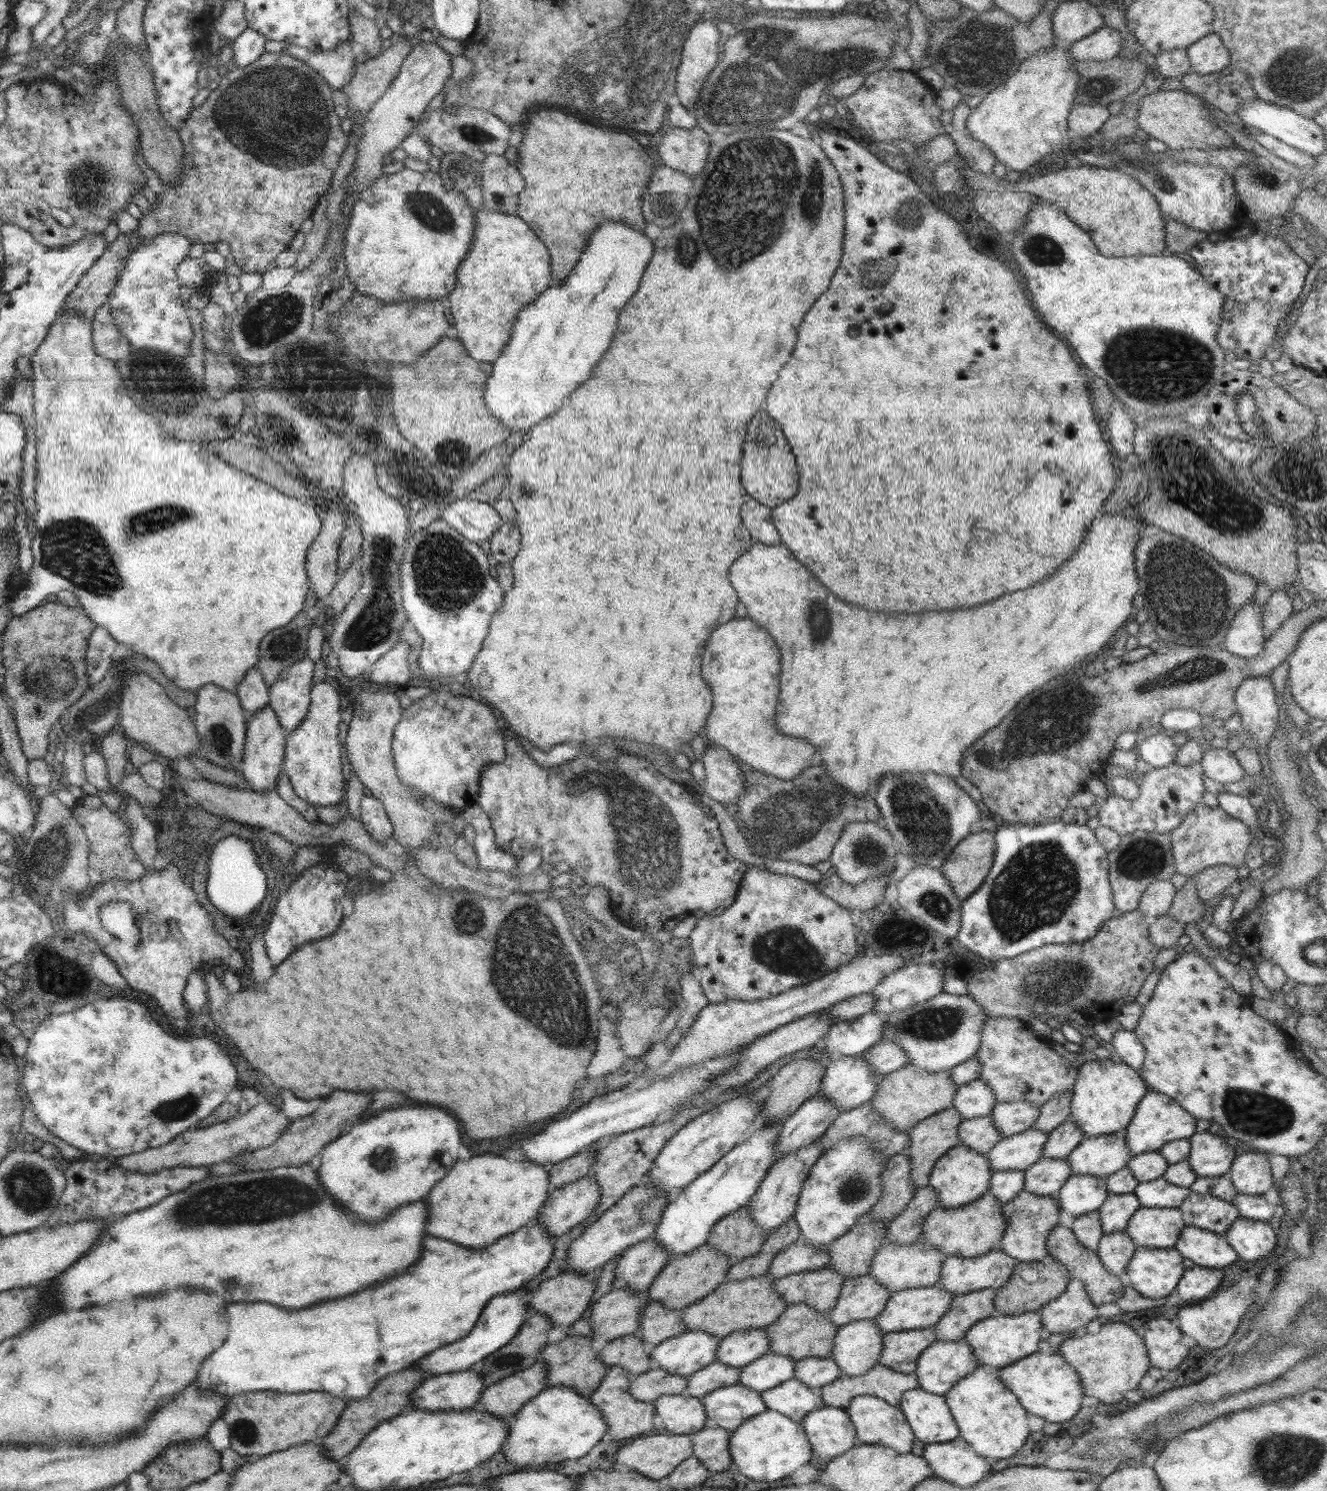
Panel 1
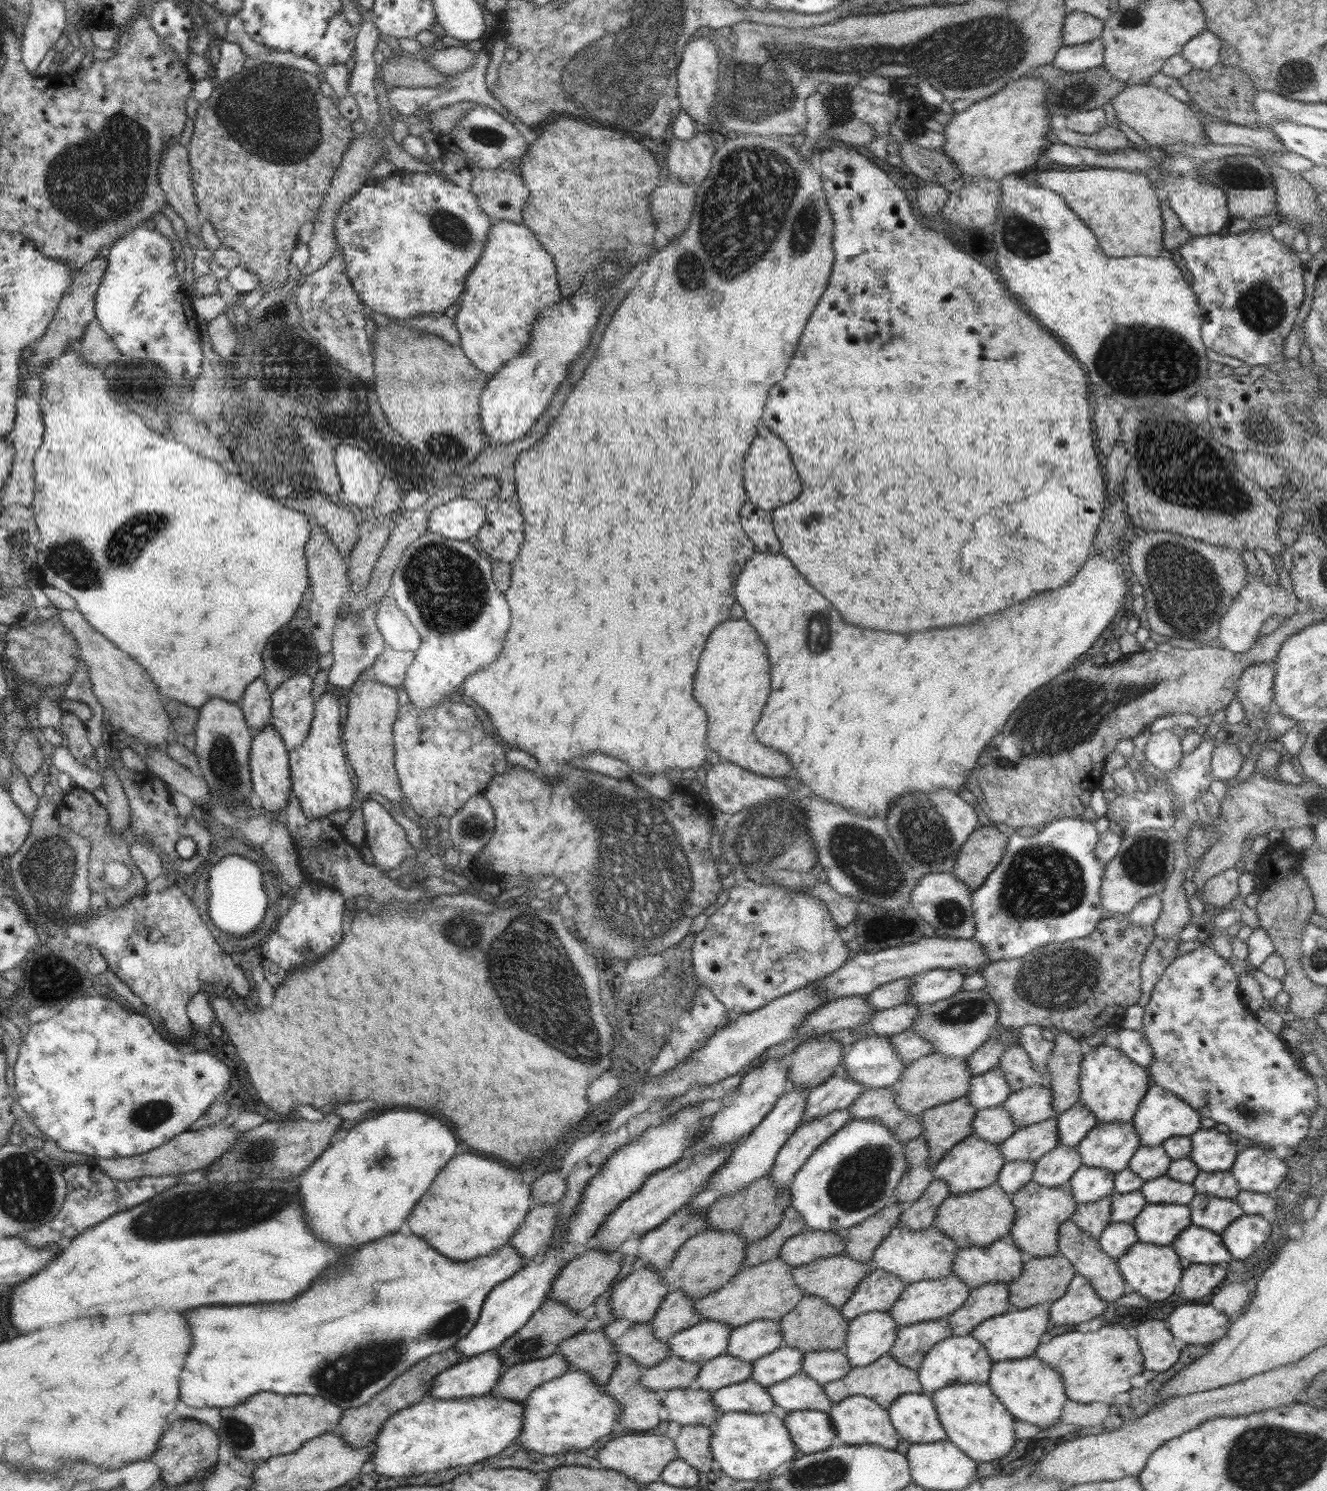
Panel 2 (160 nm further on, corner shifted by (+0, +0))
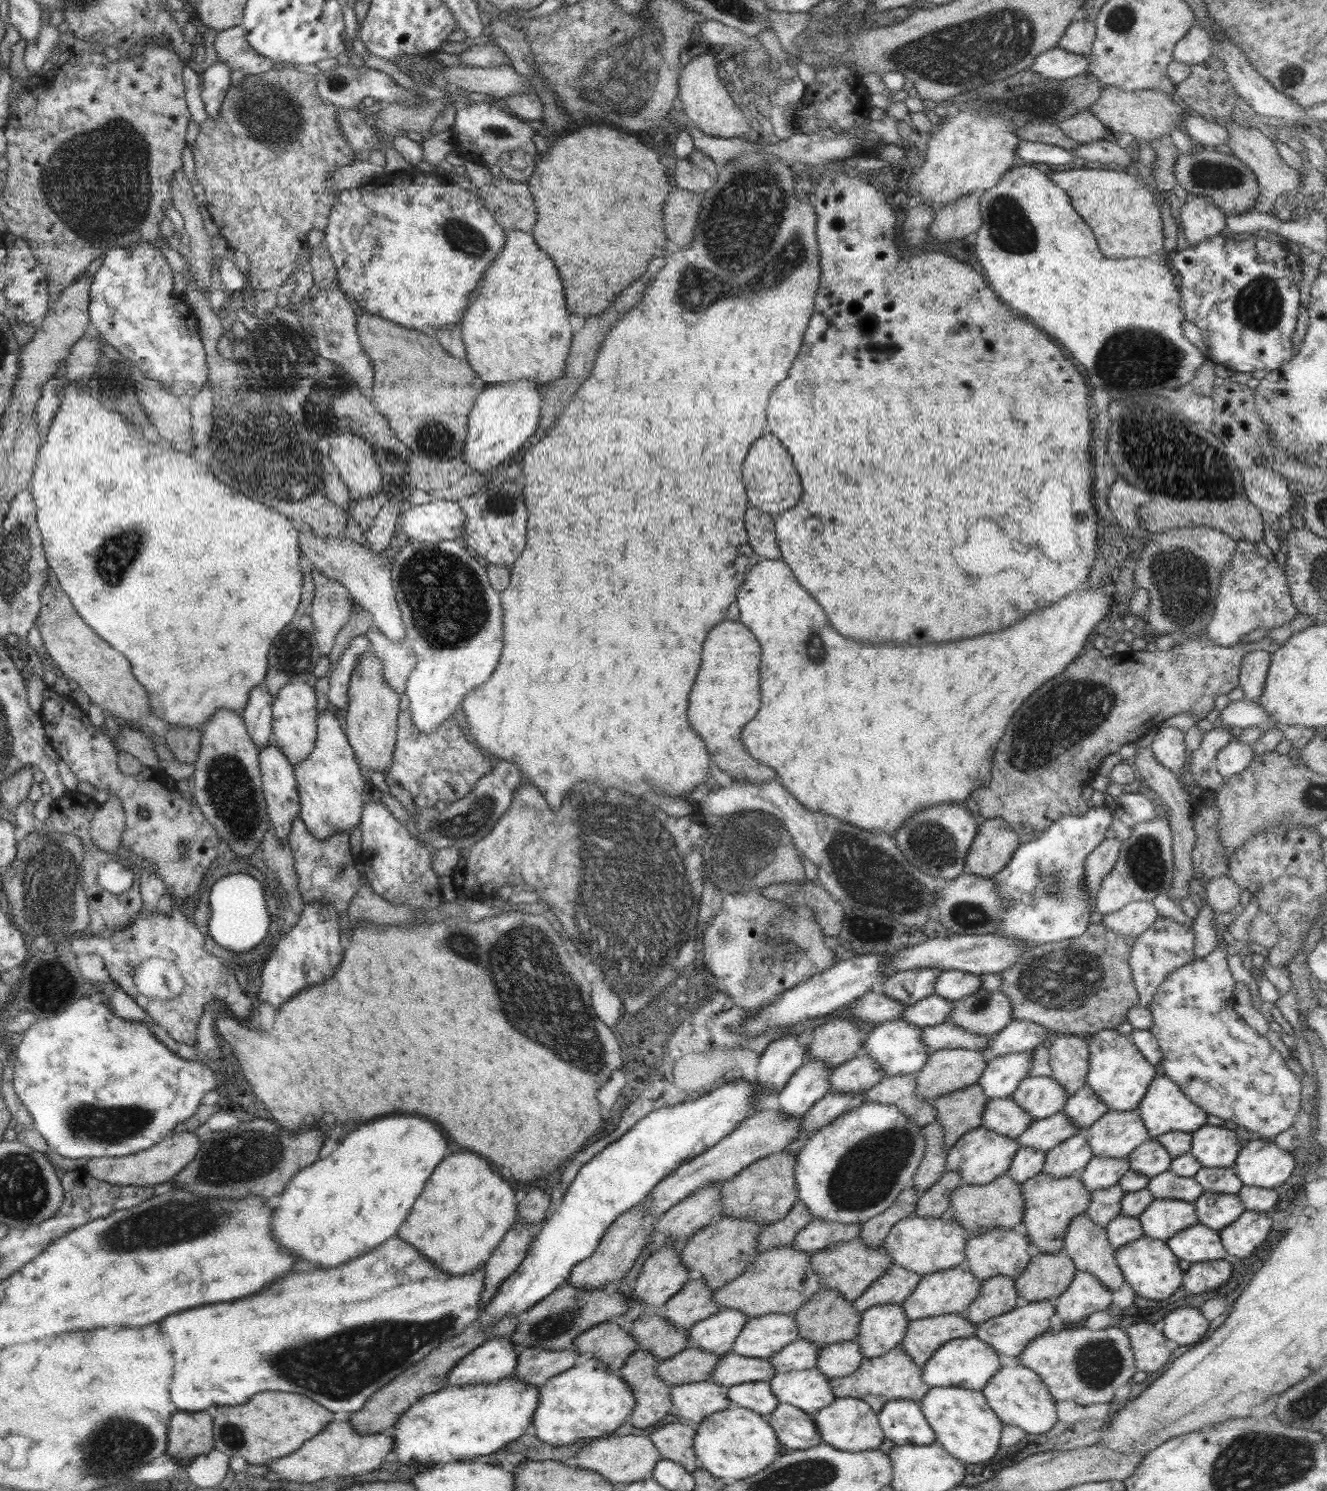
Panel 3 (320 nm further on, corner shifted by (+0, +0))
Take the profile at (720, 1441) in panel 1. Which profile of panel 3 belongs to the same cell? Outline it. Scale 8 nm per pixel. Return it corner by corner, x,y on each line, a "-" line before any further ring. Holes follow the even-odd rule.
674,1422
660,1427
648,1438
660,1451
662,1459
677,1462
691,1474
701,1468
701,1462
693,1452
694,1436
696,1436
696,1430
680,1422

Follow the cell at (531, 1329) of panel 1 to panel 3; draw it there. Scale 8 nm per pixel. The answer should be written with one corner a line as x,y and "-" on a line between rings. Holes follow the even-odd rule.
564,1284
539,1303
533,1304
526,1311
519,1312
516,1316
519,1323
509,1339
518,1350
528,1347
559,1351
572,1349
574,1339
579,1334
594,1325
609,1320
619,1320
628,1310
629,1302
630,1298
616,1290
615,1286
585,1291
570,1284

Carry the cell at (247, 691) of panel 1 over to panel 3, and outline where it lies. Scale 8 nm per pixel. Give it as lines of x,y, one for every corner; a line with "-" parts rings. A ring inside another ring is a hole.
260,684
250,691
248,702
240,712
248,736
259,749
273,742
271,710
274,699
265,684

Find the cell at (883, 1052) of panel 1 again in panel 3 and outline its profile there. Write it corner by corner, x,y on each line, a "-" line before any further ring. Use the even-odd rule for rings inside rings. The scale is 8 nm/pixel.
944,1021
921,1028
921,1039
930,1052
947,1048
965,1048
981,1053
989,1046
990,1037
983,1037

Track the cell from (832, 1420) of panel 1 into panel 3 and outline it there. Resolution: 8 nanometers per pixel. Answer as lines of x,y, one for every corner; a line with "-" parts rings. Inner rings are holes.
778,1404
768,1416
767,1422
788,1451
810,1449
822,1443
822,1437
811,1416
790,1404

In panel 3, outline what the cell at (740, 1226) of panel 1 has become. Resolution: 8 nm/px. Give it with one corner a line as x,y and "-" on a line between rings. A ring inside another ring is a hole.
779,1151
743,1168
722,1184
720,1191
722,1215
754,1221
761,1228
786,1217
793,1204
799,1200
795,1178
796,1166
796,1156
786,1151

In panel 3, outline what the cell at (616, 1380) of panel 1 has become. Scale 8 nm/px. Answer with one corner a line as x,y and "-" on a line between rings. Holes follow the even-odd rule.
636,1349
624,1363
622,1368
619,1368
618,1375
631,1388
636,1407
632,1410
631,1424
638,1428
648,1428
657,1422
660,1422
666,1415
670,1414
671,1404
671,1386
667,1385
656,1372
657,1363
655,1356
646,1349

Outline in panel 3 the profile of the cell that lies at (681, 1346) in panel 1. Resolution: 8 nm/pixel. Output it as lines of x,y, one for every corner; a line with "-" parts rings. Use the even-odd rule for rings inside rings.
720,1308
716,1314
698,1321
687,1331
690,1346
698,1346
710,1354
722,1356
732,1351
747,1319
738,1309

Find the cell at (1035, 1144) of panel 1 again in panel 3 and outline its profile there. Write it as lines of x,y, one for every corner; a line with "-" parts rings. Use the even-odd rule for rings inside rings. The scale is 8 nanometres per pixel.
1062,1111
1040,1120
1033,1120
1031,1126
1017,1138
1017,1141
1020,1147
1032,1147
1048,1152
1067,1138
1078,1135
1079,1131
1082,1130
1078,1130

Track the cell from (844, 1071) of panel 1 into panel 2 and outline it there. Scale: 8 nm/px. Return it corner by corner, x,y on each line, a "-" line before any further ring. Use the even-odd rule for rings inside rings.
866,1035
856,1040
843,1055
844,1072
865,1090
895,1087
904,1072
905,1062
889,1037

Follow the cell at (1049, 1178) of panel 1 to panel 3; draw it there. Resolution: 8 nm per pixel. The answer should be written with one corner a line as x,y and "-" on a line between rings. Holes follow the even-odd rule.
1081,1134
1067,1138
1045,1153
1042,1171
1055,1177
1079,1177
1094,1155

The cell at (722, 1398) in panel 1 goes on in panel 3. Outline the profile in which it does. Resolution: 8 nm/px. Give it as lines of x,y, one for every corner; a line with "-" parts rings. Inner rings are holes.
765,1381
735,1384
725,1388
724,1393
733,1406
748,1408
765,1418
780,1404
771,1386

